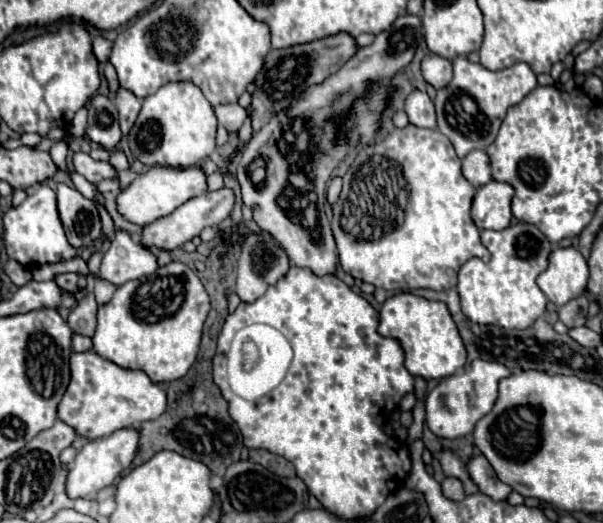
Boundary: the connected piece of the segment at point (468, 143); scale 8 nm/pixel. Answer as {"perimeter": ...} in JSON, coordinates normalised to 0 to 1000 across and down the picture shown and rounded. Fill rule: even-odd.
{"perimeter":[[[758,111],[751,115],[751,153],[745,164],[725,172],[725,245],[748,268],[761,302],[771,302],[781,287],[804,287],[821,268],[841,210],[857,203],[857,195],[864,195],[887,168],[891,149],[871,119],[814,138],[798,122],[778,119],[774,111]]]}

